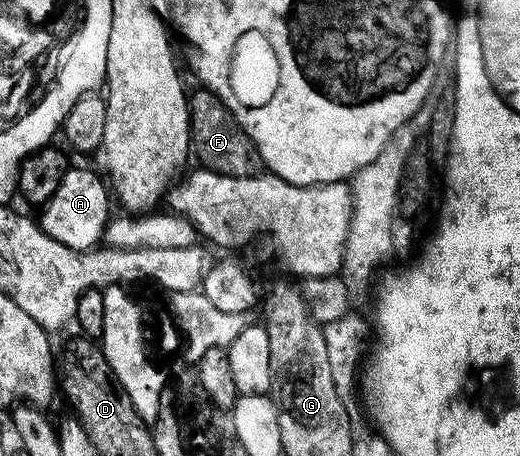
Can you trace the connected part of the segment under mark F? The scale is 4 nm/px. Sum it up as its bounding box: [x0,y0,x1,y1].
[188,86,264,179]

